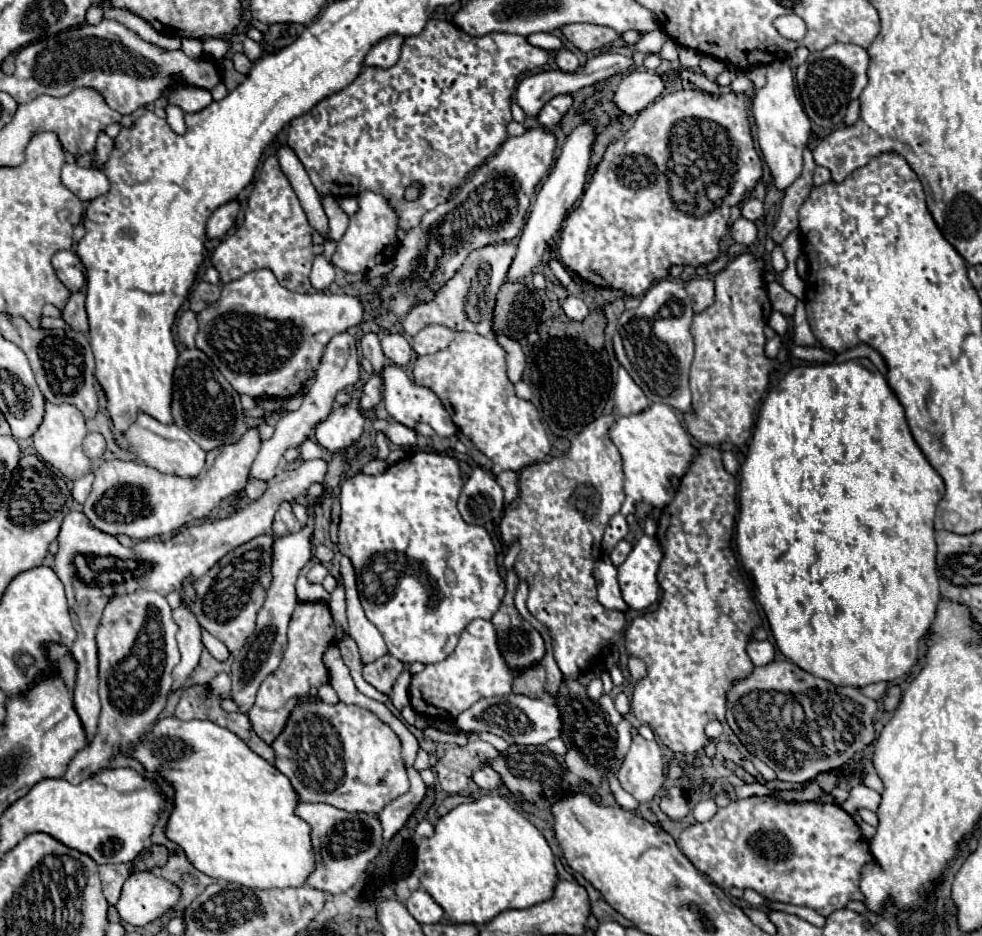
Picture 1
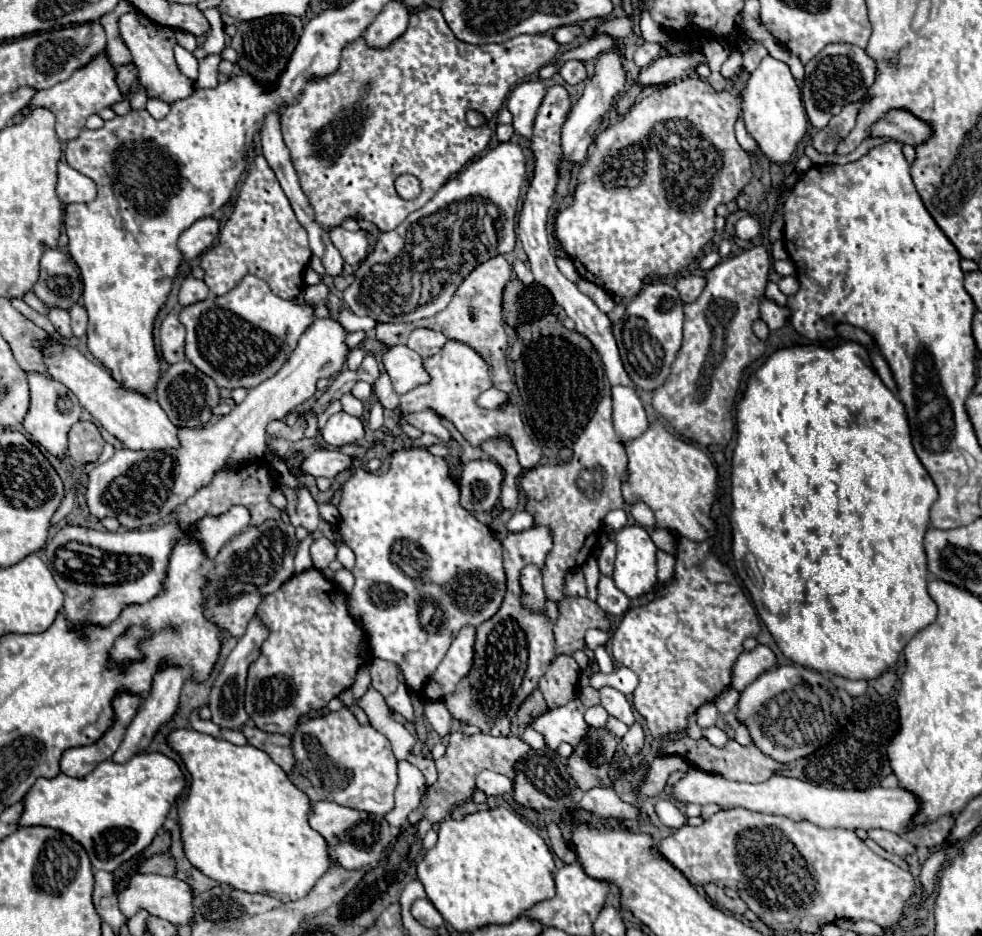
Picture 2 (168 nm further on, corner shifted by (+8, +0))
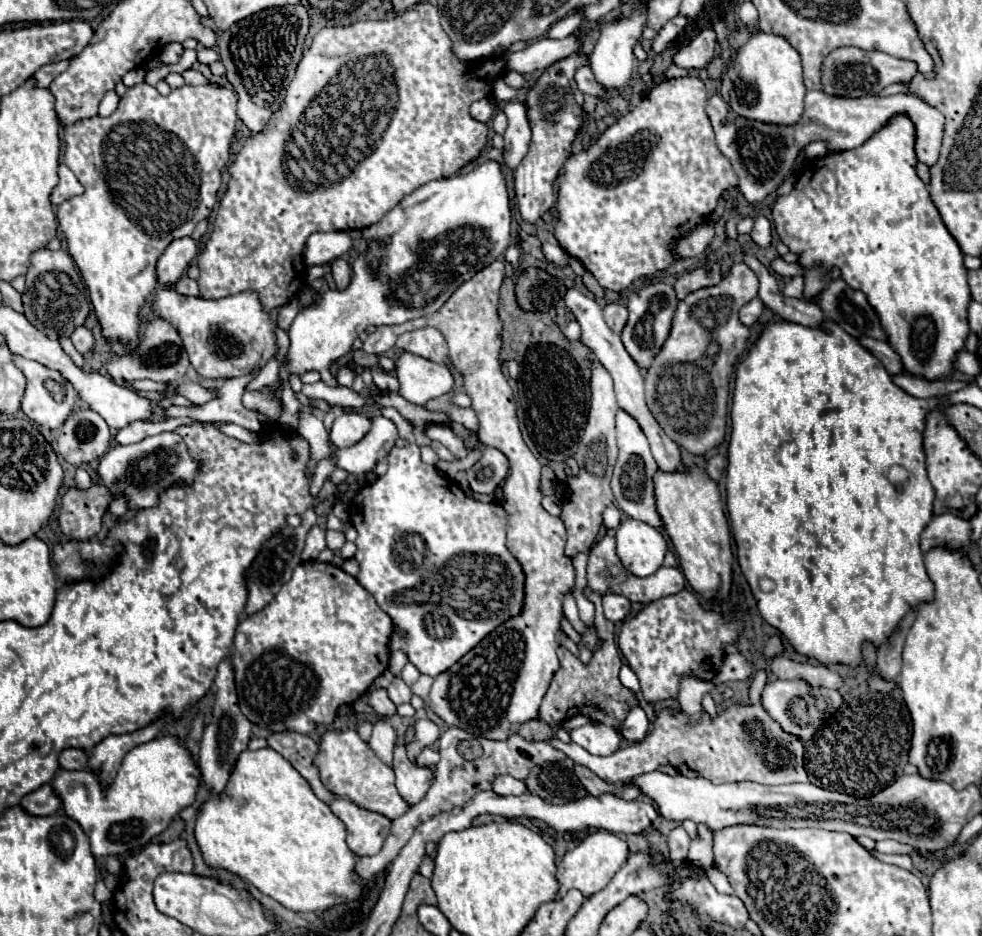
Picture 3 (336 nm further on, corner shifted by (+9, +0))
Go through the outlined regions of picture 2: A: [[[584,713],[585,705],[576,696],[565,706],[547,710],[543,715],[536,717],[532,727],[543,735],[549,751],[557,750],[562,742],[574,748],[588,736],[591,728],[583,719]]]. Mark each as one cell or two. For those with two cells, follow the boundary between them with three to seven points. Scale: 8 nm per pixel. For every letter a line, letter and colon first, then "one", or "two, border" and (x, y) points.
A: one

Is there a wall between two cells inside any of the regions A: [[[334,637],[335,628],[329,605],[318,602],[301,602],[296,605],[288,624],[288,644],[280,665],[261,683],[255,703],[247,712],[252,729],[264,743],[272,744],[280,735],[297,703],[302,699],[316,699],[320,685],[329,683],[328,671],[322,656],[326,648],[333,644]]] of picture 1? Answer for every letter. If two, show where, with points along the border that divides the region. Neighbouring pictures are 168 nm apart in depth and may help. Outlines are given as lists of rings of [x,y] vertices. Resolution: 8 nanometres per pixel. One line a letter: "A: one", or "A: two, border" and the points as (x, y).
A: one

